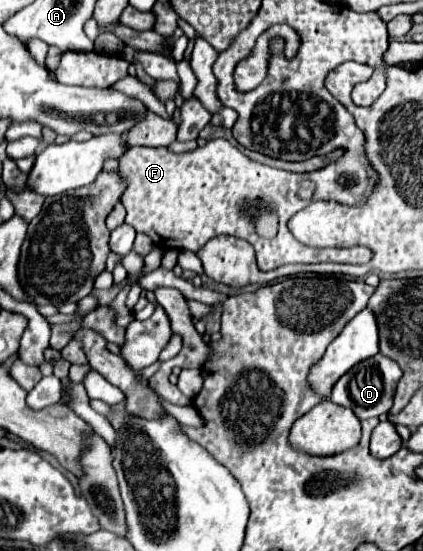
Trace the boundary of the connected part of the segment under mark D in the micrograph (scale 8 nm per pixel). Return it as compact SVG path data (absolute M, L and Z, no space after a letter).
M378 353L374 357L368 357L360 363L356 363L350 371L346 371L332 387L330 401L334 401L336 405L342 405L342 407L350 407L356 413L356 417L362 421L368 417L380 417L382 413L390 411L392 397L394 397L400 377L402 377L400 365L396 361L392 361L390 357Z

